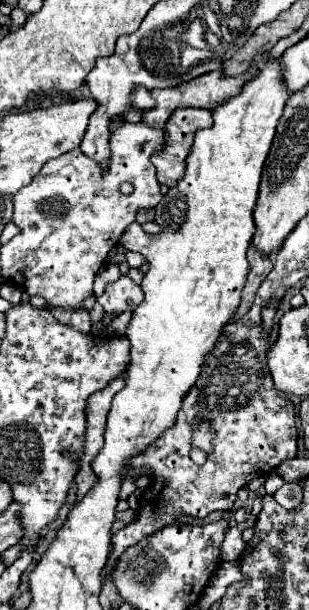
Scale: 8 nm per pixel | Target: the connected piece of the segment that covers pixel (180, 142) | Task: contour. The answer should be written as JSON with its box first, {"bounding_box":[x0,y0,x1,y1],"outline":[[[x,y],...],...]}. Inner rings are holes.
{"bounding_box":[152,107,212,187],"outline":[[[180,107],[164,125],[164,145],[152,155],[152,163],[158,171],[158,181],[166,187],[174,187],[184,175],[184,159],[192,147],[194,133],[212,125],[208,109]]]}

